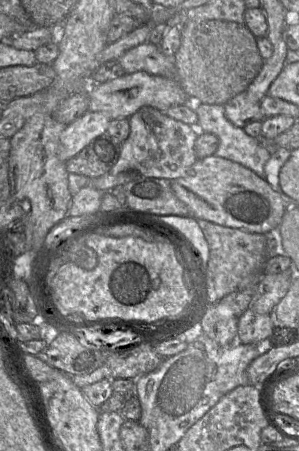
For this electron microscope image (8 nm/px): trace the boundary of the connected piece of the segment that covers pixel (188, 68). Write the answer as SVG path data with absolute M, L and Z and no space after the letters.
M225 20L184 21L181 43L174 55L175 78L188 95L190 104L224 105L246 91L264 64L255 36L245 24Z

